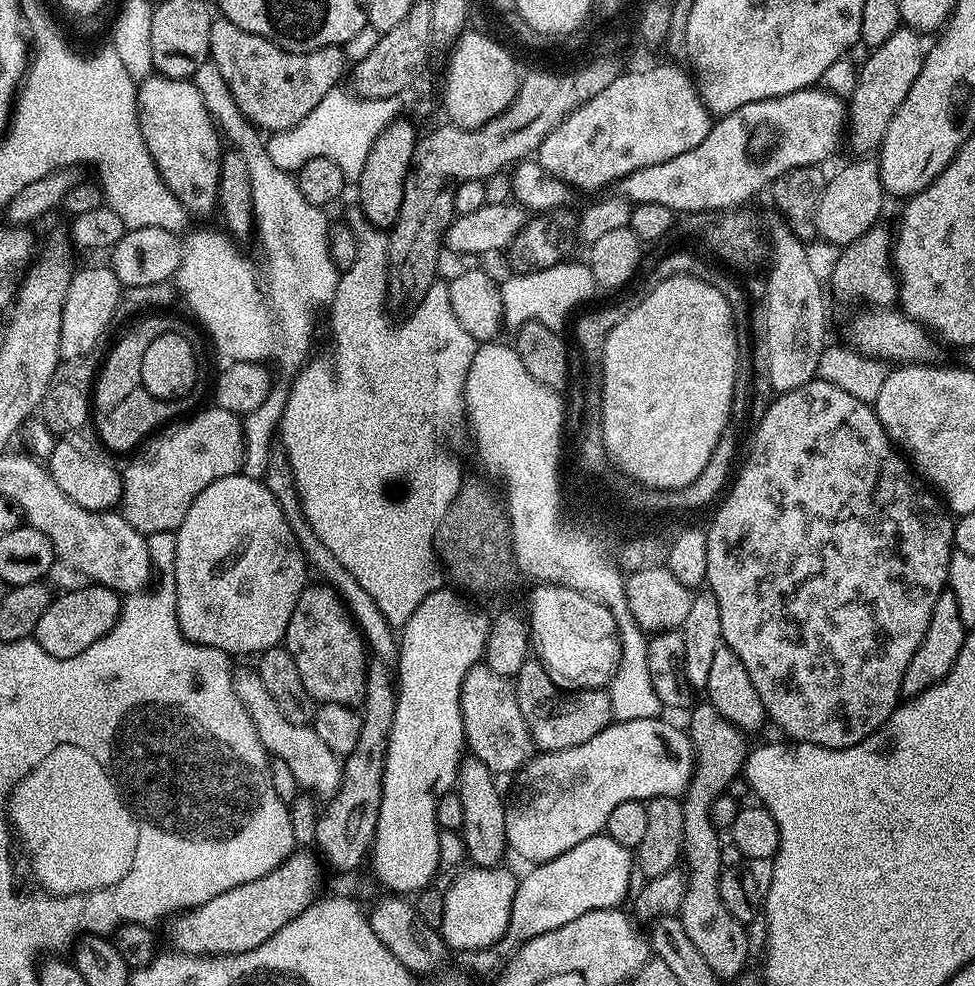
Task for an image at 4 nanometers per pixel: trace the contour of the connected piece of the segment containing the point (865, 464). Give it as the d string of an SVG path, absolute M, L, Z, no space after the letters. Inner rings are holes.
M817 378L806 382L806 386L798 386L798 390L779 393L771 401L765 411L765 416L755 425L754 429L756 429L756 433L752 436L752 453L749 454L748 461L744 465L742 465L743 463L739 465L726 495L719 501L718 507L715 509L717 512L716 517L712 520L712 525L707 525L706 528L708 534L708 541L706 542L706 588L718 602L718 612L722 614L720 639L723 647L734 650L734 654L738 654L738 658L742 658L742 666L746 666L746 674L750 674L750 682L754 682L754 690L758 690L758 698L762 698L762 706L767 719L780 726L789 741L817 744L823 748L849 748L879 730L886 722L886 718L890 718L890 714L896 709L896 705L901 703L900 687L902 686L902 678L906 674L906 666L910 666L910 662L914 658L914 650L920 648L922 638L926 634L926 626L930 626L930 613L934 610L934 602L938 602L940 593L945 591L948 582L948 567L954 551L952 546L954 520L947 507L923 483L920 483L921 485L916 484L916 480L918 481L917 473L913 471L909 461L901 455L896 445L886 434L882 422L876 417L875 407L871 404L858 402L858 398L846 394L846 390L838 390L838 386L834 386L830 382Z

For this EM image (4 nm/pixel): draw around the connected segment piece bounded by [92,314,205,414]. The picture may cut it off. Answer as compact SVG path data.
M145 314L135 322L129 323L125 327L129 328L117 338L116 345L109 350L108 357L104 360L104 365L102 363L99 365L96 382L92 386L92 402L97 413L103 414L114 410L114 406L119 406L128 395L134 394L136 388L141 387L142 354L146 354L154 338L162 338L162 334L167 332L182 334L182 338L186 338L192 348L203 349L205 337L195 323L187 324L176 316L168 315L172 314Z

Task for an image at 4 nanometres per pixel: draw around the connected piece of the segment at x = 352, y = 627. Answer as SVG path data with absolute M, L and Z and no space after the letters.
M323 582L314 584L305 587L294 606L292 621L286 626L283 647L294 658L294 666L298 666L298 675L302 677L302 686L306 686L306 694L310 694L317 705L363 705L370 663L364 637L336 589Z

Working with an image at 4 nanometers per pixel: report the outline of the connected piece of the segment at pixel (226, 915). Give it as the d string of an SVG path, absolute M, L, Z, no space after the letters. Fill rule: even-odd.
M312 850L293 851L270 874L254 878L254 882L242 882L242 886L218 894L210 902L171 917L167 921L169 945L188 956L233 956L262 946L266 938L274 938L286 922L298 918L321 895L322 864L315 851L308 851Z

